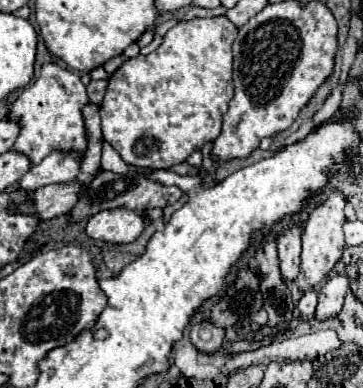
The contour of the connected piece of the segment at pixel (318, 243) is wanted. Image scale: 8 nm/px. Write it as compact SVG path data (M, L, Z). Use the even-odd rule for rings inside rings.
M331 193L325 203L315 207L309 213L307 225L303 229L303 251L301 251L301 273L297 277L297 285L301 291L311 291L317 283L321 283L335 263L341 259L343 249L345 249L345 239L343 239L343 223L345 223L345 199L341 193Z

